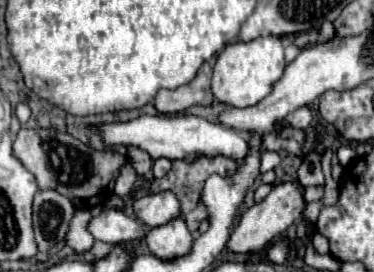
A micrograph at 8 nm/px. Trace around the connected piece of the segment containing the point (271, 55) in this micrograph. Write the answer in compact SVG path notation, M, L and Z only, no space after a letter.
M262 36L250 42L234 42L228 44L216 58L214 64L214 78L212 78L212 94L236 108L258 104L264 96L270 94L272 84L284 72L284 46L278 36Z

